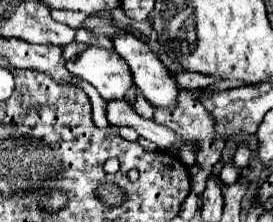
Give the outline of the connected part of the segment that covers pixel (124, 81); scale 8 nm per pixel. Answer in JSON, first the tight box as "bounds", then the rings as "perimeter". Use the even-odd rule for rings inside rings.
{"bounds":[66,46,132,100],"perimeter":[[[90,46],[74,60],[70,60],[66,68],[78,78],[92,84],[104,100],[124,98],[128,88],[132,86],[128,64],[114,50]]]}

